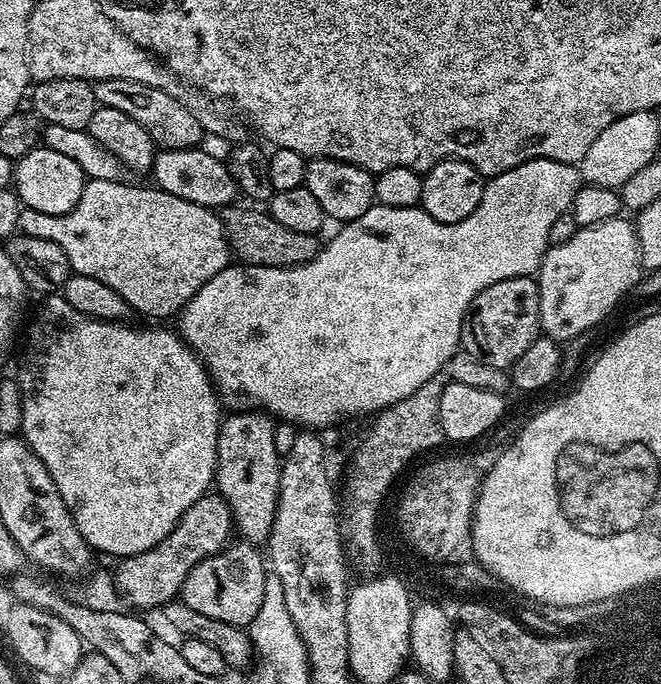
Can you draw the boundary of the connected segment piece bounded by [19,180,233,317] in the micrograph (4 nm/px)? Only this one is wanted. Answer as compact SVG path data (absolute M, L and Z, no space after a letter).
M88 180L82 190L82 198L78 202L78 206L74 206L74 210L70 210L66 214L42 214L42 210L21 207L19 231L26 236L46 238L50 242L54 242L54 246L62 246L68 259L68 267L73 273L86 274L90 278L98 278L98 282L106 282L106 286L110 286L110 290L118 290L118 294L122 294L122 298L126 298L126 302L131 306L133 313L140 315L141 312L144 316L175 317L180 309L186 306L186 302L190 298L194 298L194 294L198 294L198 290L202 290L202 286L206 282L210 282L210 278L214 278L214 274L218 274L224 268L229 267L233 254L232 249L228 247L228 239L224 233L224 221L213 209L203 208L194 202L186 202L186 198L166 194L155 186L139 188L136 184L128 183L124 180Z

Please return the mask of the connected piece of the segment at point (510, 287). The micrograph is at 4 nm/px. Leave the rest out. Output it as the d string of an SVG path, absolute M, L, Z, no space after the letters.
M519 276L494 282L494 286L486 286L486 290L477 294L464 316L460 342L463 351L474 354L474 358L508 370L539 335L540 285L533 277Z

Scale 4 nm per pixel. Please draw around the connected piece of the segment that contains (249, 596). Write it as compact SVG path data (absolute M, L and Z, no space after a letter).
M229 543L218 554L198 562L198 566L186 574L184 585L180 587L179 599L190 606L190 610L206 614L206 618L247 629L261 609L267 576L266 560L261 549L260 552L256 549L259 547L255 543L236 543Z

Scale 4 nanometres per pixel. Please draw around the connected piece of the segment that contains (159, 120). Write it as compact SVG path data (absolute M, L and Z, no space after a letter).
M94 80L91 85L99 107L122 110L122 114L130 114L130 118L134 118L134 122L138 122L138 126L142 126L146 134L150 134L153 144L161 149L194 148L201 143L200 139L205 139L206 133L198 118L194 118L194 114L190 114L190 110L186 110L182 102L170 98L166 90L129 80Z

